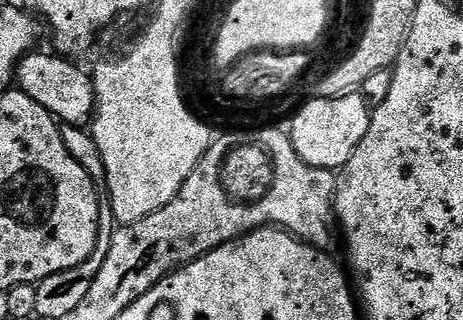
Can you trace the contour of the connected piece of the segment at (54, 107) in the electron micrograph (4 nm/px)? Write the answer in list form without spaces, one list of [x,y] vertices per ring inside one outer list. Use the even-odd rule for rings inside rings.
[[[32,51],[19,62],[17,66],[17,85],[22,89],[29,99],[37,99],[45,111],[49,111],[55,117],[55,120],[67,127],[83,127],[92,120],[95,112],[95,82],[90,76],[87,77],[74,65],[74,60],[68,59],[63,55],[54,55],[50,57],[47,53],[38,53]]]

